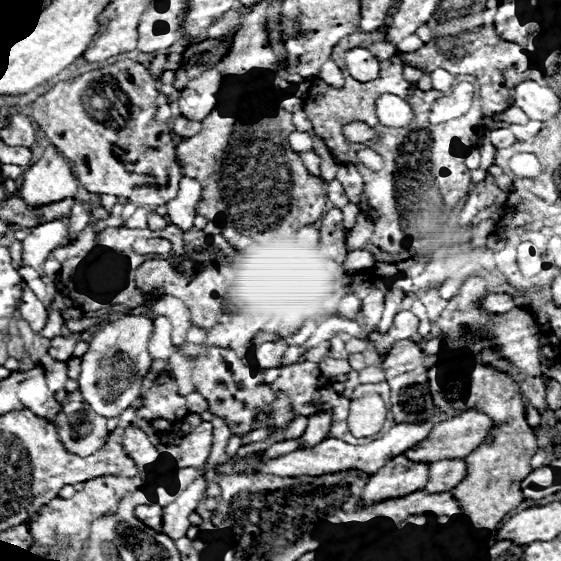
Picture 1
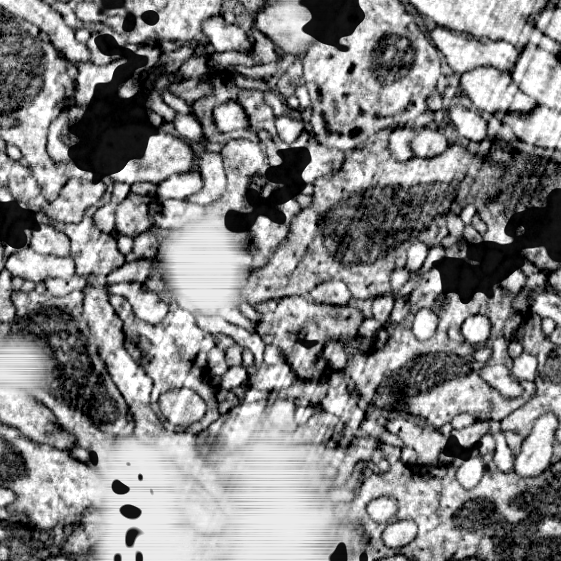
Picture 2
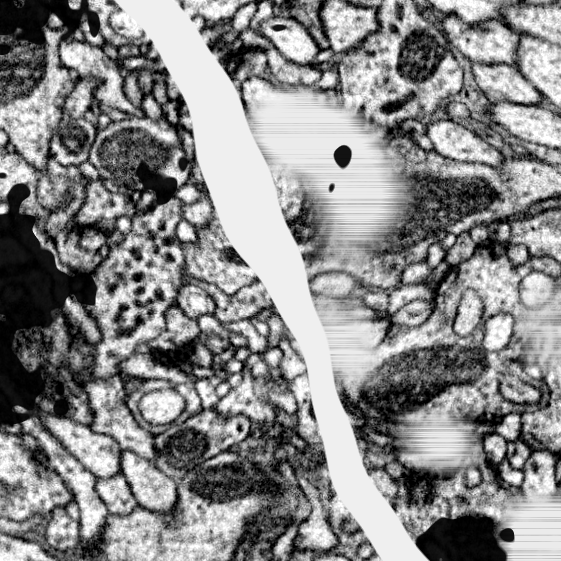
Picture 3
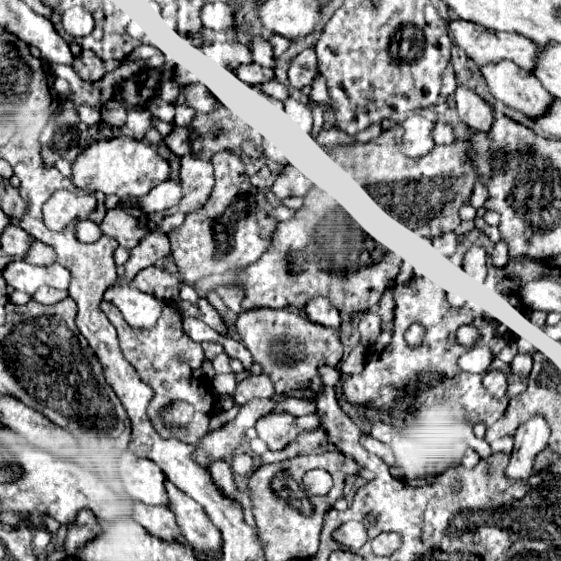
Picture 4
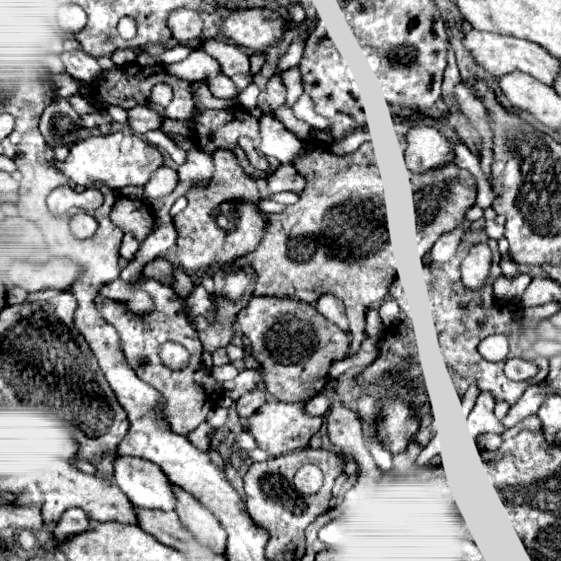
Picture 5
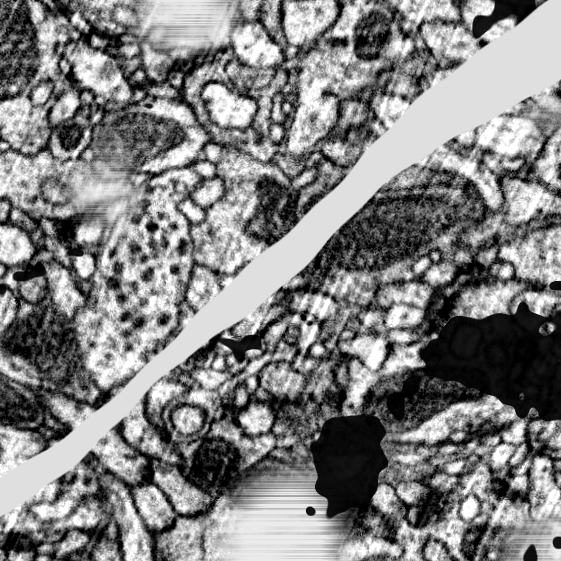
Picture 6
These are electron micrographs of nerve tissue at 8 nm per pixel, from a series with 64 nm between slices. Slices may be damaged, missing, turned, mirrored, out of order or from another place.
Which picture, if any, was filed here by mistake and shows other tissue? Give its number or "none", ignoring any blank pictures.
none

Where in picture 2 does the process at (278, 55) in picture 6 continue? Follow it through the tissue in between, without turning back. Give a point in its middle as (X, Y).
(224, 38)

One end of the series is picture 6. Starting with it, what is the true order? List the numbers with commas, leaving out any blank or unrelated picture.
6, 3, 1, 2, 4, 5

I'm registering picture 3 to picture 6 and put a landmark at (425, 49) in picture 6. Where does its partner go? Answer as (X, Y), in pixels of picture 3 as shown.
(470, 78)

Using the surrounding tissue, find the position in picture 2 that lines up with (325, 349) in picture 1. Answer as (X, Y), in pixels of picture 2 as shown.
(231, 345)

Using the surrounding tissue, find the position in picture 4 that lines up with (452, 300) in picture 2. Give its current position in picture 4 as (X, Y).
(443, 309)

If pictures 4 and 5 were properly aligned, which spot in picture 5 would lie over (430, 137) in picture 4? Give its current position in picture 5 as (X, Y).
(433, 143)

